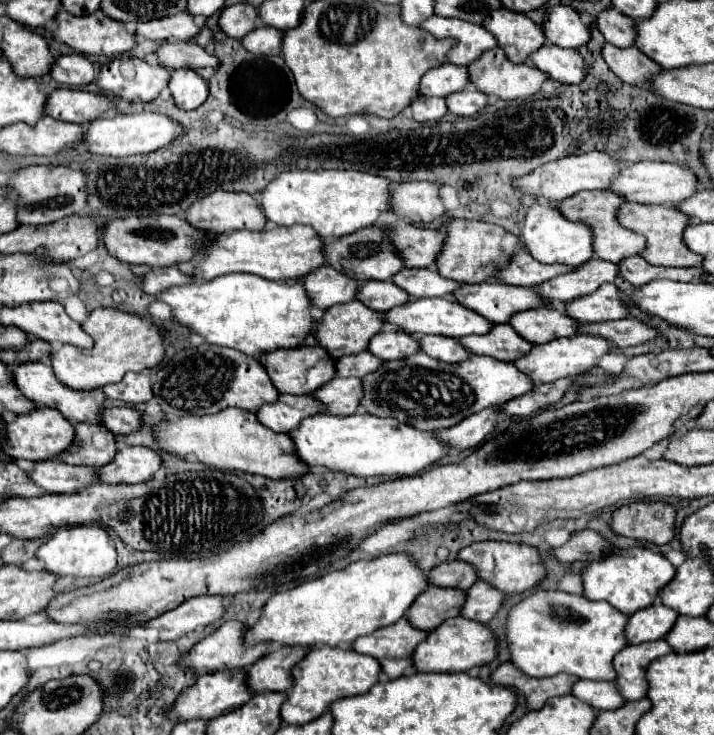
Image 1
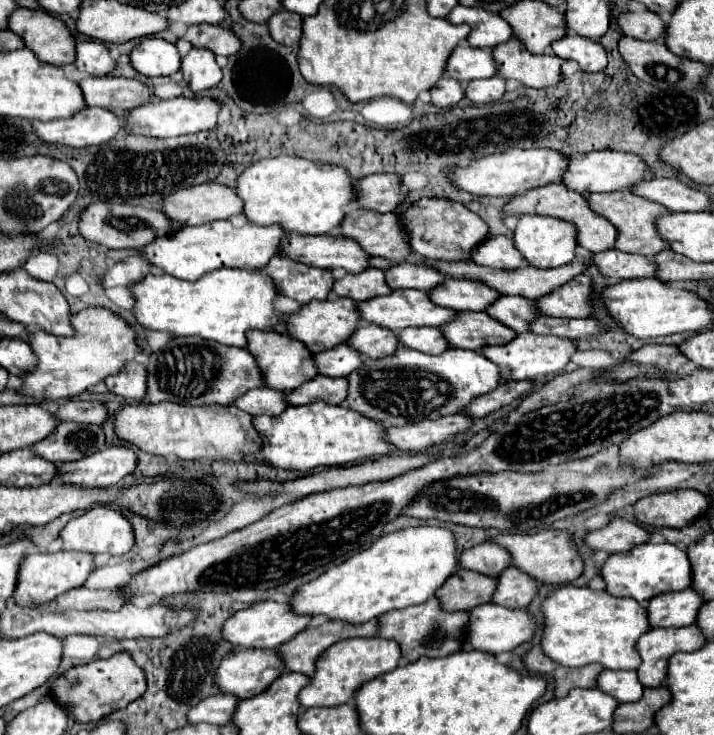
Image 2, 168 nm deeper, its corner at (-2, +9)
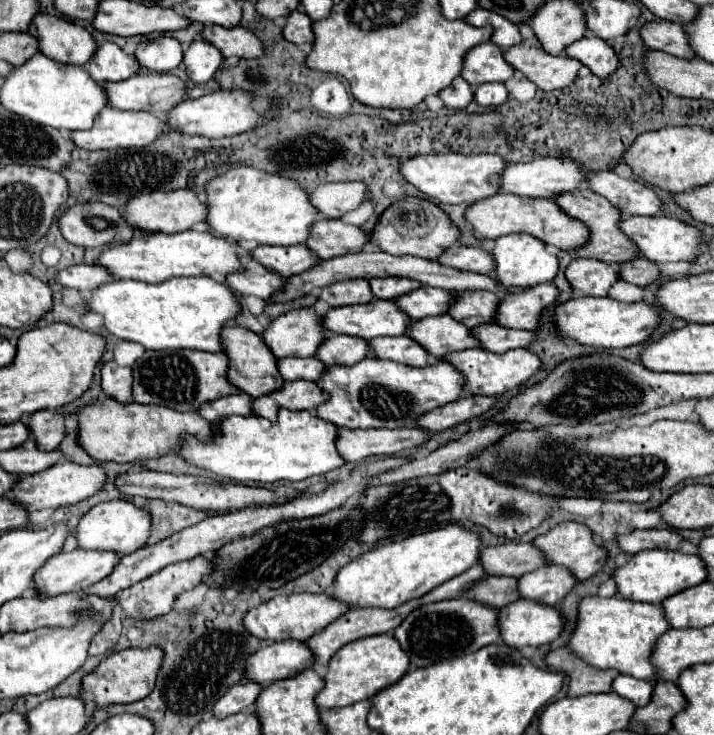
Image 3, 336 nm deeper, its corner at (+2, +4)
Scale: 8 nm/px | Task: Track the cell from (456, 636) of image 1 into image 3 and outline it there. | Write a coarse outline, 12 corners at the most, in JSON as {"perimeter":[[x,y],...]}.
{"perimeter":[[518,599],[498,611],[508,647],[538,647],[562,631],[562,615]]}

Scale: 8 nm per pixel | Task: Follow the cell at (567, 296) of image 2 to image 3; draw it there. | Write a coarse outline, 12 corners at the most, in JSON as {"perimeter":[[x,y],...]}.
{"perimeter":[[542,283],[502,297],[496,323],[538,329],[558,287]]}

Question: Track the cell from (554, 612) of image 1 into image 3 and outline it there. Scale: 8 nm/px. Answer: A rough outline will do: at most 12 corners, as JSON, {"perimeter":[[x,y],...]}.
{"perimeter":[[584,597],[568,649],[652,679],[660,605]]}

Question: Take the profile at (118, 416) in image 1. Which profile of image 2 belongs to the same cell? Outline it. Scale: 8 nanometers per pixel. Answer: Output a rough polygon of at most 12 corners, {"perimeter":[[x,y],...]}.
{"perimeter":[[72,402],[58,406],[60,422],[102,424],[108,418],[100,402]]}

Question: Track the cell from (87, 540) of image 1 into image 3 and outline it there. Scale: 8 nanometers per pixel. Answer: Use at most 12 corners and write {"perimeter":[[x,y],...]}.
{"perimeter":[[130,501],[92,507],[80,549],[132,553],[150,535],[148,511]]}

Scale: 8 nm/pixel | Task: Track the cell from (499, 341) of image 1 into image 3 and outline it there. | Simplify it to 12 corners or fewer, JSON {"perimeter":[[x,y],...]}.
{"perimeter":[[448,313],[414,321],[406,335],[436,359],[480,347]]}

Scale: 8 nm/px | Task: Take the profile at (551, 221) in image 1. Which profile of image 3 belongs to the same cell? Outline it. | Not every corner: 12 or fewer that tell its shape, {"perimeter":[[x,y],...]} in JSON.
{"perimeter":[[534,235],[496,239],[496,279],[508,289],[552,281],[558,257]]}

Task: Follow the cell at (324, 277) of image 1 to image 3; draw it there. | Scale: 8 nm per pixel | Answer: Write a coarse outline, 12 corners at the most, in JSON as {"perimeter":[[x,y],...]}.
{"perimeter":[[250,255],[240,257],[246,271],[226,277],[240,295],[264,301],[280,293],[288,279],[260,267]]}

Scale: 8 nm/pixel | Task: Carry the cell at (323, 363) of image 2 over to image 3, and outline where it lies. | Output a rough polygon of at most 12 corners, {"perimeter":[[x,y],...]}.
{"perimeter":[[280,359],[284,381],[318,381],[328,367],[316,359]]}

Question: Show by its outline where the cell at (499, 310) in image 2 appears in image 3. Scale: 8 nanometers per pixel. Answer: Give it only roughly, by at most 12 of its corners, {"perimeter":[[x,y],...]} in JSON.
{"perimeter":[[456,293],[448,315],[468,329],[494,323],[496,293]]}

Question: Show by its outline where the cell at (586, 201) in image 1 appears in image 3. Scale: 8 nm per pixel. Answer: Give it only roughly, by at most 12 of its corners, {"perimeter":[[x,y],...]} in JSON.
{"perimeter":[[498,193],[468,207],[478,239],[530,233],[574,251],[588,227],[554,199]]}

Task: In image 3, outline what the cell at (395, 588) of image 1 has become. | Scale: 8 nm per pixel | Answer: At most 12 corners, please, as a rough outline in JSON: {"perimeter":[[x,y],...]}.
{"perimeter":[[458,525],[384,543],[326,591],[396,609],[470,569],[478,535]]}

